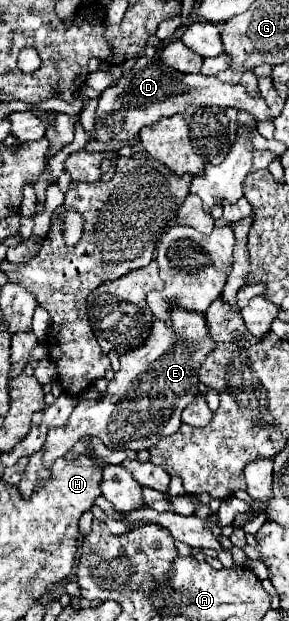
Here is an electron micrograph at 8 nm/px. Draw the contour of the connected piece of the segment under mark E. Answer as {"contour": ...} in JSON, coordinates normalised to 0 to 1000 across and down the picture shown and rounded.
{"contour":[[[606,493],[592,499],[592,525],[529,512],[516,544],[495,557],[412,573],[419,593],[398,599],[370,628],[329,644],[280,641],[232,683],[170,692],[149,718],[149,747],[176,754],[287,702],[336,702],[384,725],[509,725],[550,705],[606,699],[626,686],[633,657],[668,651],[689,634],[689,596],[737,560],[744,548],[723,544],[709,506]]]}

